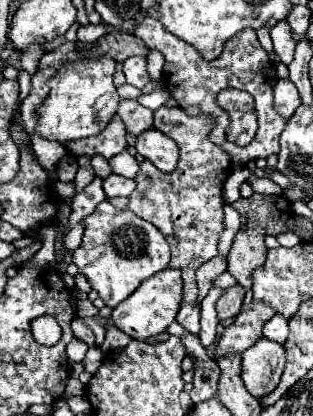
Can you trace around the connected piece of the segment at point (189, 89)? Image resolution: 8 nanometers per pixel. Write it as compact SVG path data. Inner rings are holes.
M149 16L137 26L135 36L141 38L149 48L157 48L165 56L165 66L163 66L165 86L173 94L173 98L177 98L181 108L189 116L197 116L203 112L203 114L211 114L217 118L215 128L209 136L215 144L223 146L229 152L233 162L247 164L249 160L267 158L269 154L279 152L279 134L283 132L287 120L281 118L273 110L273 86L277 82L277 76L275 76L273 62L269 60L267 52L261 48L259 40L257 40L255 30L241 30L237 36L233 36L233 40L227 42L227 46L223 48L223 52L215 60L205 60L199 54L199 50L189 46L187 42L183 42L175 34L169 34L169 30L165 30L165 26L161 26L161 22L157 22L155 18L149 18ZM225 88L245 90L255 98L255 112L259 116L259 130L257 130L255 138L251 140L251 144L247 144L247 146L237 146L227 140L227 128L229 128L231 120L229 120L227 110L223 110L217 104L217 94Z

